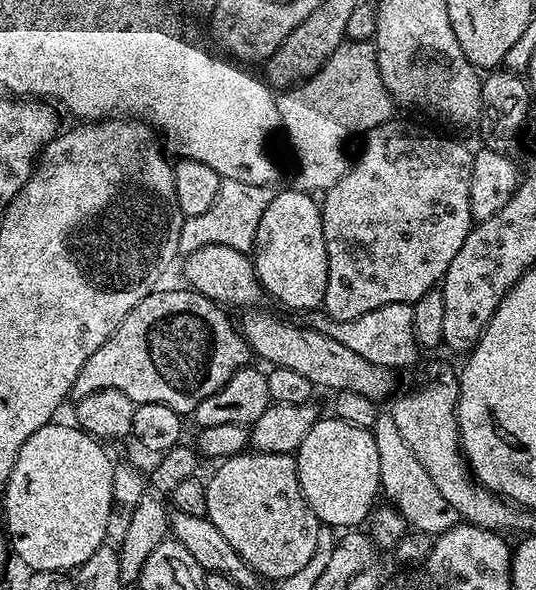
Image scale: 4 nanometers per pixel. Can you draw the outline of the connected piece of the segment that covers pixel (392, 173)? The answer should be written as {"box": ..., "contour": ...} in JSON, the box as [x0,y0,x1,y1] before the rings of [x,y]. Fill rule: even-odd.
{"box":[320,119,475,321],"contour":[[[390,119],[379,123],[368,133],[364,134],[365,146],[357,157],[357,162],[350,164],[345,170],[343,179],[335,183],[335,187],[324,190],[323,200],[320,202],[321,218],[323,219],[323,239],[327,243],[327,291],[325,292],[324,312],[336,321],[355,319],[359,315],[367,315],[367,311],[375,311],[384,305],[391,303],[410,304],[419,300],[424,293],[438,288],[445,279],[447,267],[451,267],[451,259],[463,247],[463,239],[467,239],[470,229],[475,222],[471,215],[471,203],[469,202],[469,188],[471,187],[471,163],[473,153],[461,141],[453,137],[440,137],[413,121],[397,121]]]}

